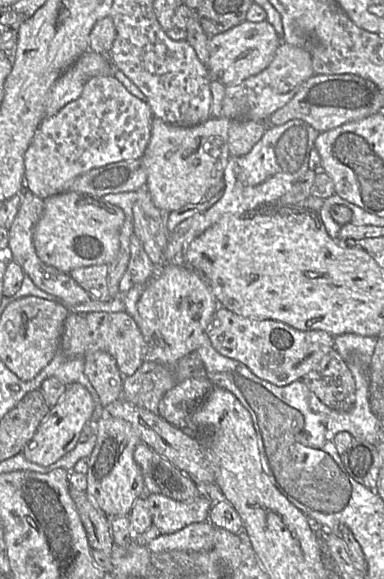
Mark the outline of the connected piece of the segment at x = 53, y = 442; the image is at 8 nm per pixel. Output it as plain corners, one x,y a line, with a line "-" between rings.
80,383
67,385
59,402
50,408
34,436
25,445
21,453
31,463
43,467
55,463
79,443
81,431
91,419
94,409
94,399
85,386

